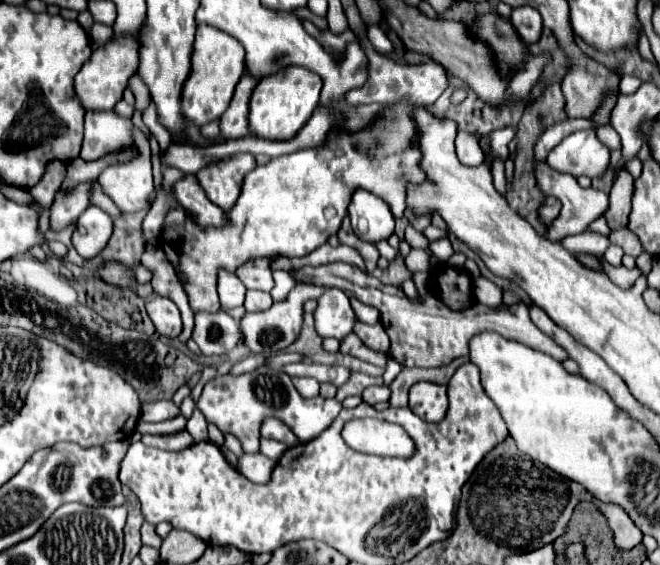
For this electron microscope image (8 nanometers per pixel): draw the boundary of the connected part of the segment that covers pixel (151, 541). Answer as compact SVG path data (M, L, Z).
M143 523L143 527L141 527L141 541L143 541L143 545L149 545L153 549L161 547L161 539L157 537L155 527L149 525L149 523Z

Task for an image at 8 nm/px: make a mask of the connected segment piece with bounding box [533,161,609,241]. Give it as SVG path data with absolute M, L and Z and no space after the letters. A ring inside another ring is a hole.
M535 161L535 179L537 179L537 187L543 191L543 195L553 195L557 197L561 203L563 203L563 209L561 209L561 215L553 221L553 225L547 229L547 239L549 241L559 241L561 237L565 235L575 235L575 233L583 233L585 227L595 221L599 215L603 215L603 211L607 209L609 205L609 199L607 199L607 193L599 191L599 189L583 189L579 187L579 183L575 181L573 175L569 173L559 173L555 169L551 169L547 165L547 161Z

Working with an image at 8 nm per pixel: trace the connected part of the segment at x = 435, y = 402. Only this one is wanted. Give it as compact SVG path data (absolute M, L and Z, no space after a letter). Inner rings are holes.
M415 383L409 389L409 409L425 421L441 421L447 411L447 387L435 383Z

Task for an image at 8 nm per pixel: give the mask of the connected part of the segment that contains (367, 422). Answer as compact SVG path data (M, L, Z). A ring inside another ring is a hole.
M357 419L349 421L342 430L342 437L349 447L361 453L409 457L415 445L399 425L383 419Z

